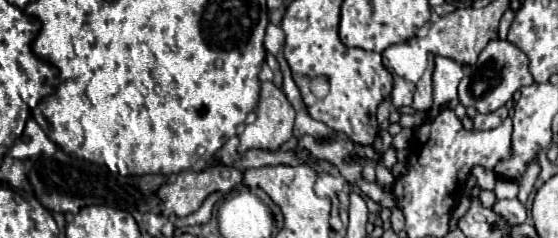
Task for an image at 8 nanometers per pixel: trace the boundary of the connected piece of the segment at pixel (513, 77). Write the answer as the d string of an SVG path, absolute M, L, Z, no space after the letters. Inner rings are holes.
M495 40L485 46L471 74L461 80L459 102L465 108L473 106L479 114L489 114L505 106L521 86L531 86L531 84L533 84L533 76L529 72L529 62L527 62L525 52L521 52L515 44L507 40Z

